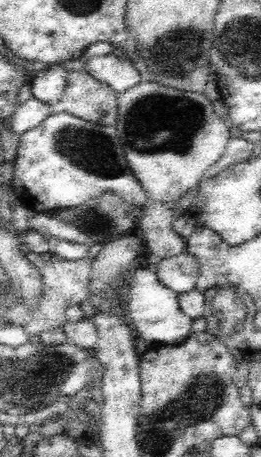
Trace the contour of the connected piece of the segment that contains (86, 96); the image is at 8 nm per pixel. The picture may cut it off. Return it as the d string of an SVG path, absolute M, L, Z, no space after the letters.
M86 70L68 71L67 86L59 102L64 106L64 113L90 123L113 126L119 109L118 95Z

